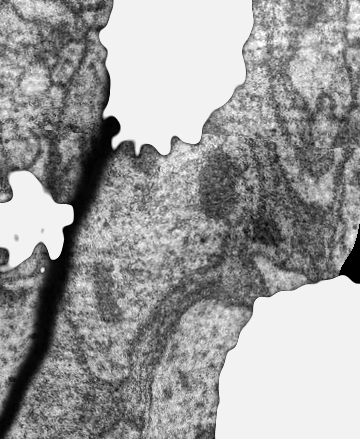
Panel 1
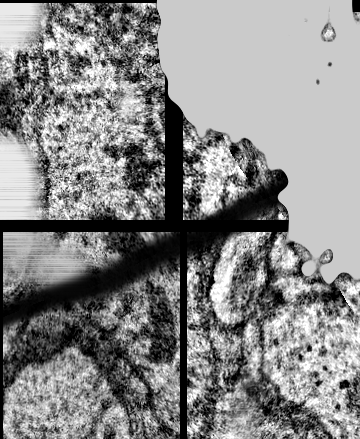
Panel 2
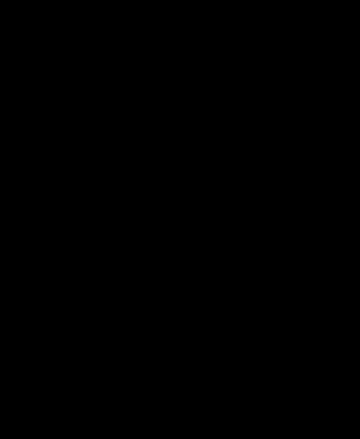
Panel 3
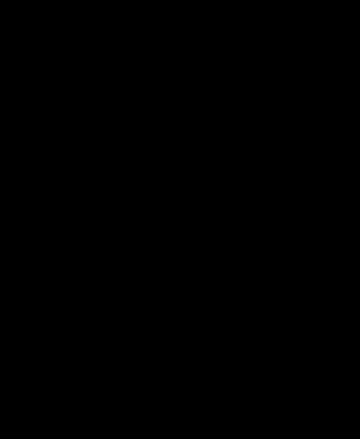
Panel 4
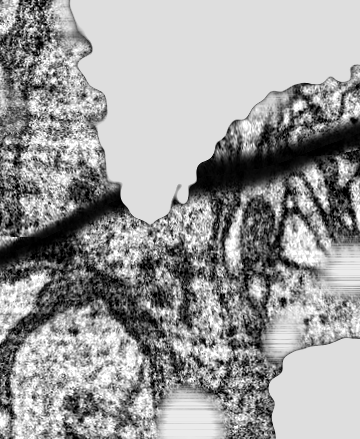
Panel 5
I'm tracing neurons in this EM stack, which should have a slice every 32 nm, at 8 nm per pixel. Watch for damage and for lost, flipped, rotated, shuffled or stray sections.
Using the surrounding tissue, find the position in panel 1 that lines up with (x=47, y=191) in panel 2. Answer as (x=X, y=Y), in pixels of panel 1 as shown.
(x=273, y=94)

